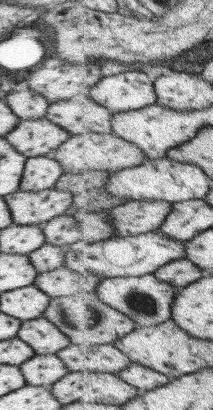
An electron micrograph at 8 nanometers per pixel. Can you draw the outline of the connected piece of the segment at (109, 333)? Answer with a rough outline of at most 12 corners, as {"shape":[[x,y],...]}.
{"shape":[[48,305],[42,316],[71,344],[109,344],[139,325],[111,307],[91,329],[75,329]]}

